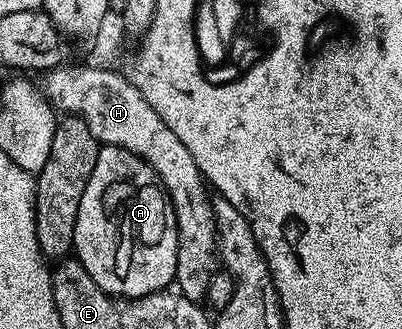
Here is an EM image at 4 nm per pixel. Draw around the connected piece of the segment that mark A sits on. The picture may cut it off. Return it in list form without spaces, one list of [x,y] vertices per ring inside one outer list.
[[[104,145],[100,148],[93,175],[89,175],[85,195],[81,195],[81,203],[77,207],[73,253],[81,267],[89,271],[89,279],[93,279],[93,283],[97,283],[97,287],[110,297],[144,297],[164,292],[174,282],[177,271],[175,208],[149,163],[121,147]]]

